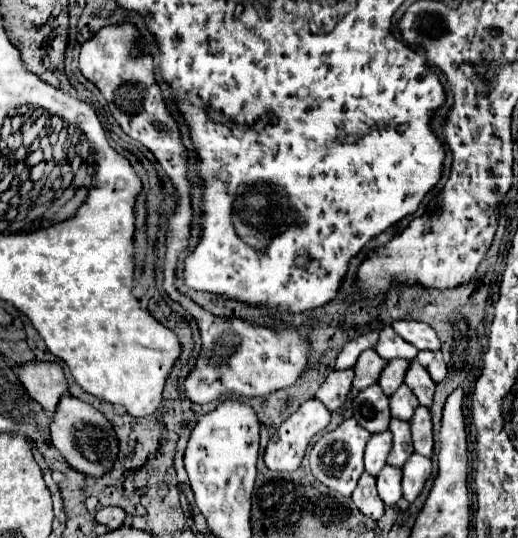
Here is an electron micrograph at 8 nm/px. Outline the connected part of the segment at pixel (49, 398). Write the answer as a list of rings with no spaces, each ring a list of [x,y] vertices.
[[[48,361],[22,363],[18,367],[18,379],[28,391],[28,395],[34,401],[38,401],[44,413],[50,417],[56,411],[60,397],[68,393],[68,383],[58,363],[48,363]]]

